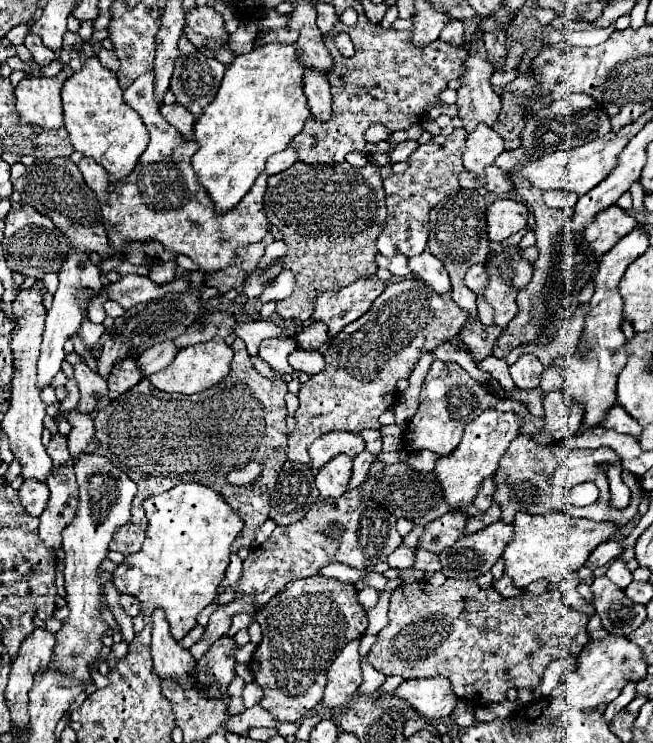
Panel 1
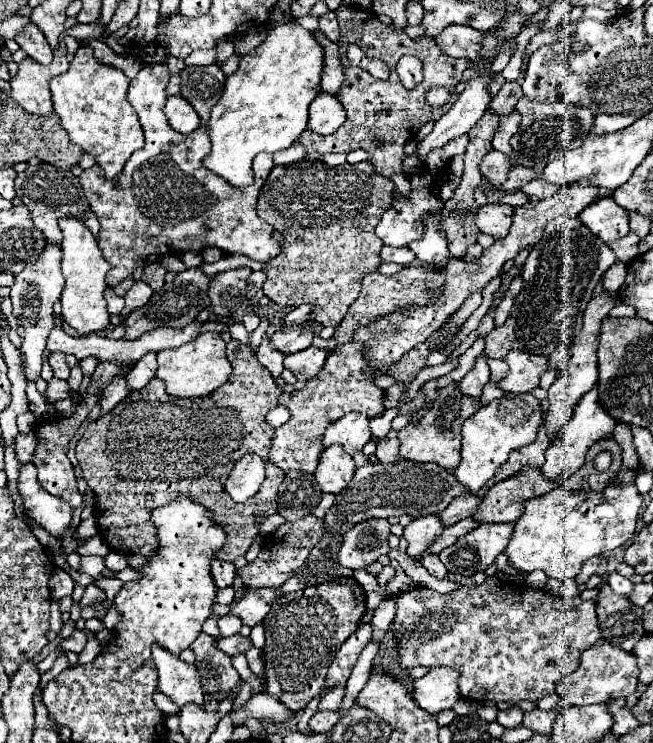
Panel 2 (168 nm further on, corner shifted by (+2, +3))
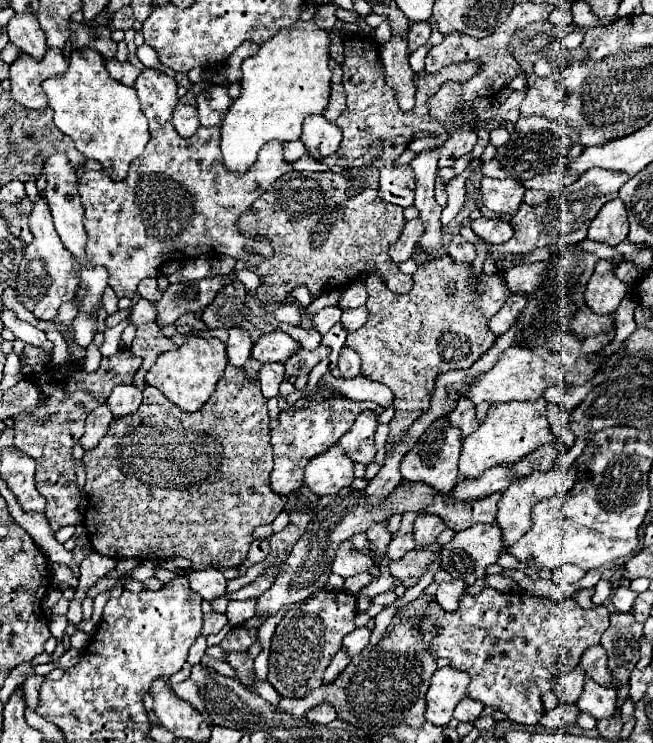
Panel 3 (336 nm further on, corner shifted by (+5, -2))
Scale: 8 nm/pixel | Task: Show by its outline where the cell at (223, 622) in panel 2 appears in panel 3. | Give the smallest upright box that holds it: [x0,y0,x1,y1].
[203,612,227,636]

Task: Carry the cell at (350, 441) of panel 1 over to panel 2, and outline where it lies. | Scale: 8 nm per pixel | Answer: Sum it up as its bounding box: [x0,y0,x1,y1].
[324,413,372,455]

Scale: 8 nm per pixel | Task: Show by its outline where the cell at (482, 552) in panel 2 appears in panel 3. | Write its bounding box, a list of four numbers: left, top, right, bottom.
[441,524,503,584]

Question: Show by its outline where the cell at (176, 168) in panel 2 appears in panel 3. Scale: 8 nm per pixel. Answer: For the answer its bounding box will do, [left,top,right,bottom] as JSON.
[79,68,291,298]

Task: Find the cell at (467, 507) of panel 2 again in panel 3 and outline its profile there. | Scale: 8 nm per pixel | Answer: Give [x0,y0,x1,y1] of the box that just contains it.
[413,514,447,548]

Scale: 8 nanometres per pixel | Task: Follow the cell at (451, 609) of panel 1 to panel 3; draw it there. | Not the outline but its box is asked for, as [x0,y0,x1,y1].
[421,588,609,724]

